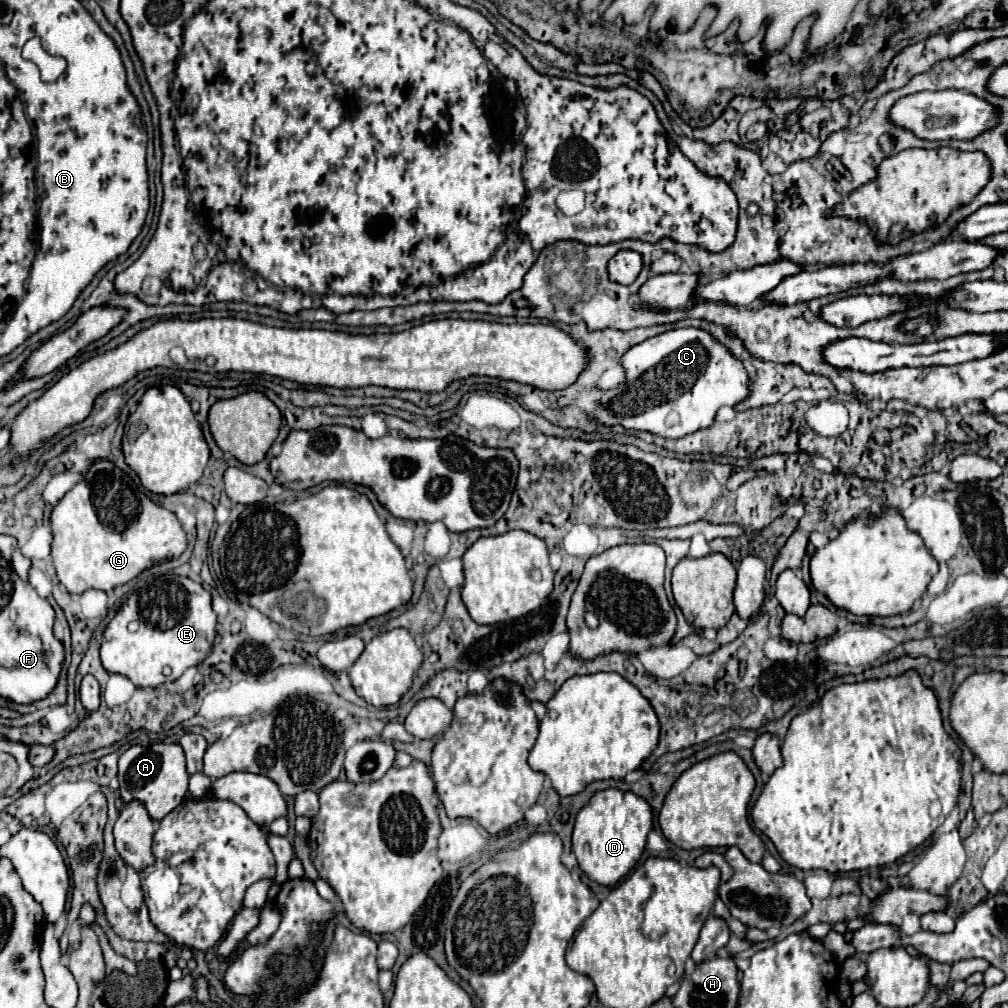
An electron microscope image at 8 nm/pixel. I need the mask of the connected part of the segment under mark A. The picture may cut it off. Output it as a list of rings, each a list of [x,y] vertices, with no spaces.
[[[156,743],[150,747],[132,745],[126,753],[122,753],[118,761],[118,781],[120,781],[120,797],[124,803],[140,801],[148,815],[154,821],[164,819],[180,801],[184,801],[188,791],[188,773],[184,751],[178,743]]]

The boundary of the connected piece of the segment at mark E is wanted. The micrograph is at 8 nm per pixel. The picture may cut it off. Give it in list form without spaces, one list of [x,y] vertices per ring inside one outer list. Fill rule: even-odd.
[[[162,575],[154,583],[150,583],[144,591],[144,603],[138,593],[130,595],[128,601],[118,609],[116,617],[104,631],[102,639],[102,665],[110,673],[118,673],[128,677],[136,687],[158,687],[164,683],[176,681],[188,667],[200,665],[212,651],[212,643],[216,639],[216,613],[212,611],[210,593],[196,581],[180,575]],[[138,621],[140,627],[136,633],[128,631],[128,625]]]

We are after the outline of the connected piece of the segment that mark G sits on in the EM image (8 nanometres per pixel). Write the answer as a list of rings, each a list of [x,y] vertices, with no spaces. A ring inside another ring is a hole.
[[[96,461],[92,463],[90,471],[84,475],[84,481],[76,483],[72,491],[64,495],[64,499],[54,507],[52,517],[52,559],[58,573],[58,581],[68,589],[68,593],[84,593],[86,589],[100,589],[112,591],[144,569],[150,569],[162,561],[176,559],[186,549],[186,533],[176,519],[176,515],[154,501],[150,501],[132,479],[128,479],[114,463],[110,461]]]

